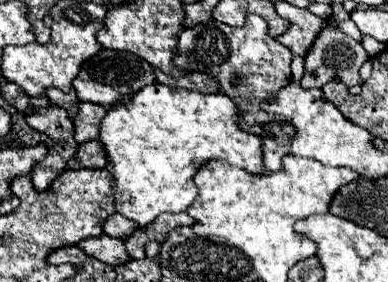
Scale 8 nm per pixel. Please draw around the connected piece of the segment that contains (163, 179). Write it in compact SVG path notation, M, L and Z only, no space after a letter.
M167 85L143 87L133 99L123 105L115 105L107 111L101 121L101 143L109 155L111 173L115 177L115 211L125 215L139 225L149 225L161 213L183 213L197 199L197 185L193 183L195 173L209 161L227 161L235 167L245 169L251 175L263 175L263 141L259 135L247 133L239 127L241 111L231 97L223 93L205 95L199 91L177 89Z

